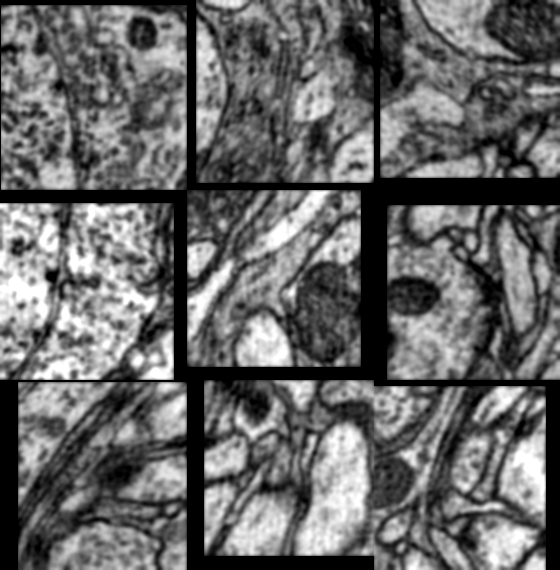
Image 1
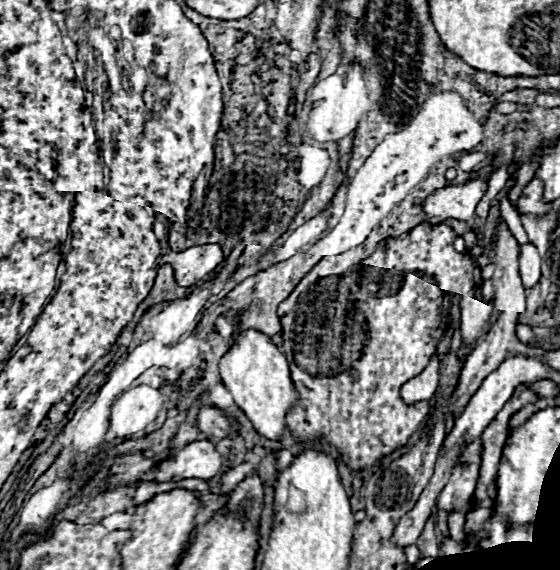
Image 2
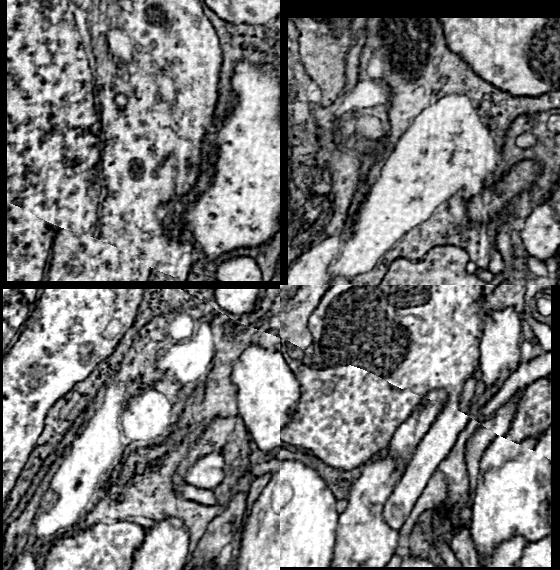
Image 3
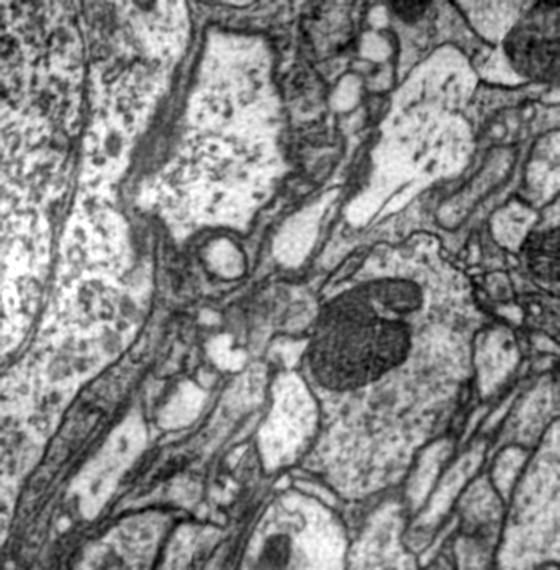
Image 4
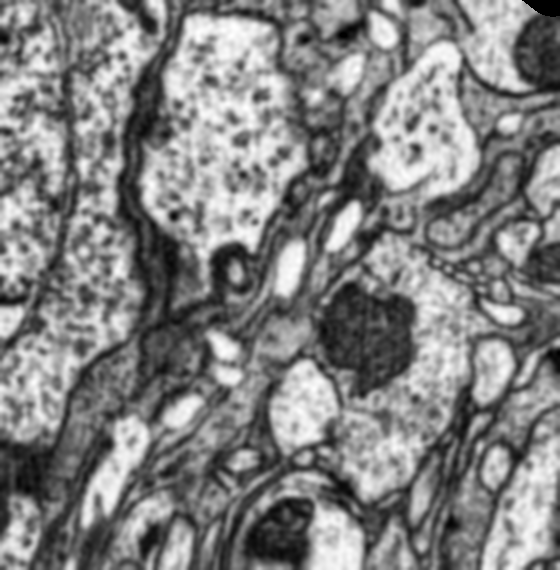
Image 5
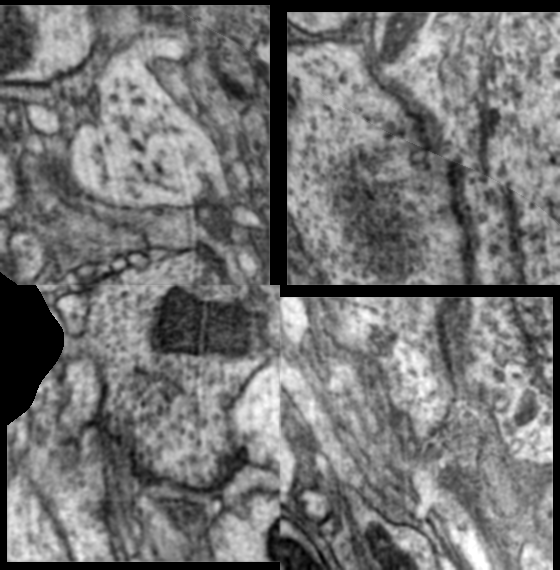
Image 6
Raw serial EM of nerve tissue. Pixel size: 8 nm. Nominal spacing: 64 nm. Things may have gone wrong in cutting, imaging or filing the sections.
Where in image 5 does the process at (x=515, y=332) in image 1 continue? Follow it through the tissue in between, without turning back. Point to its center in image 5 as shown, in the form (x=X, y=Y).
(x=495, y=367)

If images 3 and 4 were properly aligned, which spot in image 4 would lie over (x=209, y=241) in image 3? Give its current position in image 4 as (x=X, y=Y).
(x=178, y=216)

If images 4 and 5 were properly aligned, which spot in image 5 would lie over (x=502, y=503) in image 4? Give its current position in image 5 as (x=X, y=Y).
(x=489, y=498)

